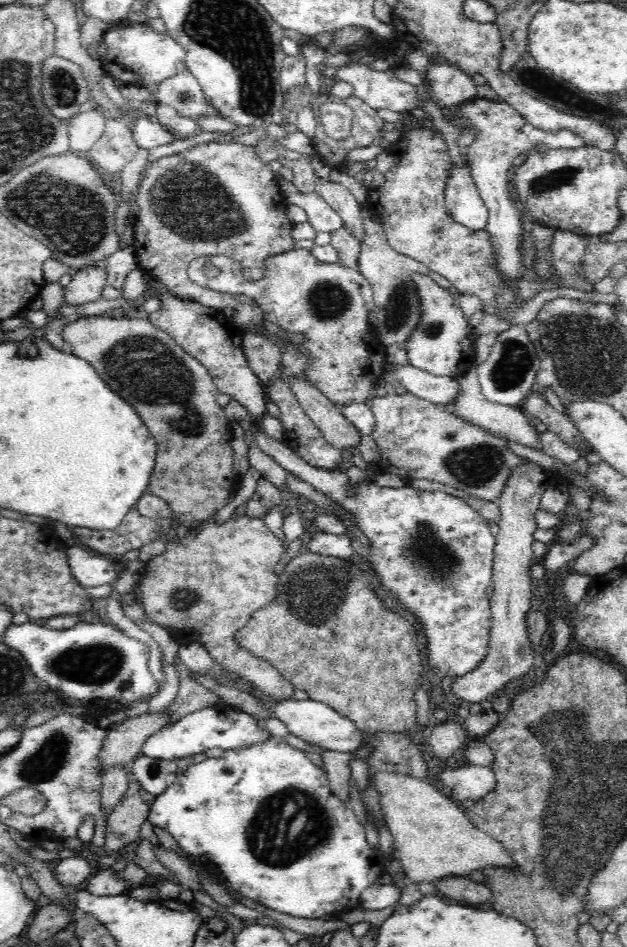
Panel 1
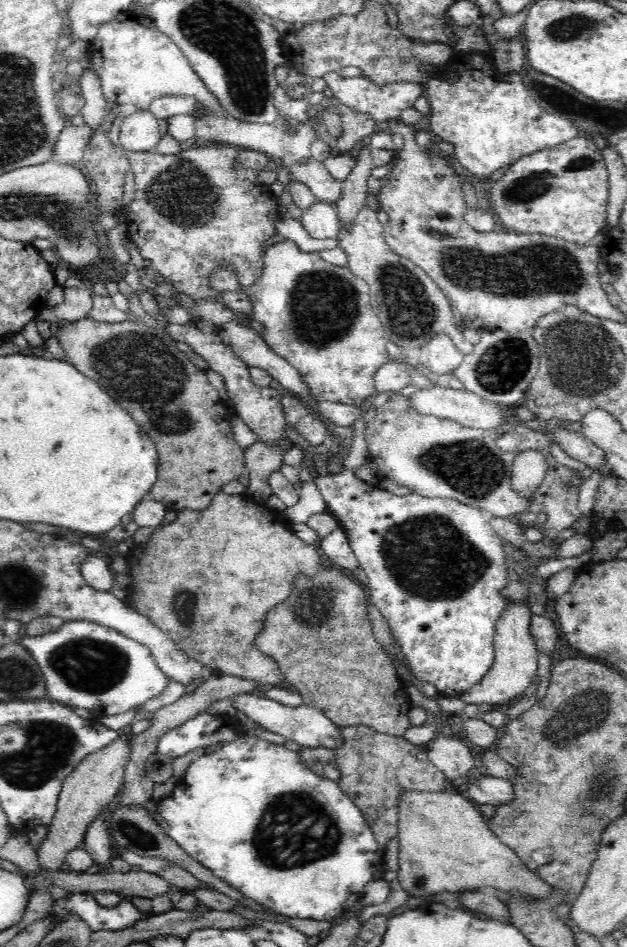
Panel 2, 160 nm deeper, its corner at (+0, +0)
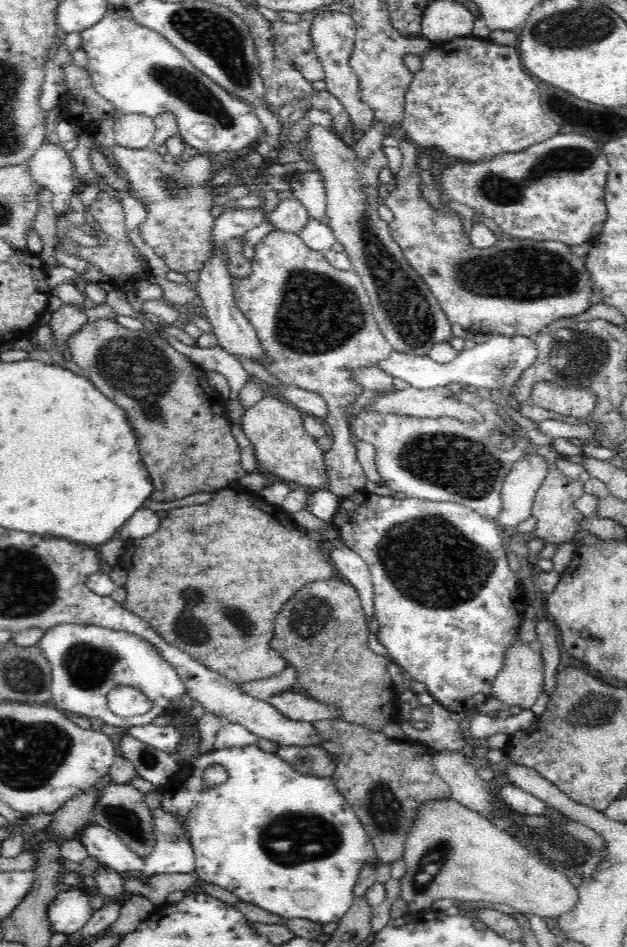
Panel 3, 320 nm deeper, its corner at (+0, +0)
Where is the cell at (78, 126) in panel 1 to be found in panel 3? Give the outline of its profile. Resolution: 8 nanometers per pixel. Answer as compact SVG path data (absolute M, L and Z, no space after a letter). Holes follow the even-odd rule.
M48 143L42 145L25 162L30 169L32 179L52 192L52 207L57 215L63 215L73 211L69 200L76 193L74 186L74 165L68 152L63 149L64 145Z

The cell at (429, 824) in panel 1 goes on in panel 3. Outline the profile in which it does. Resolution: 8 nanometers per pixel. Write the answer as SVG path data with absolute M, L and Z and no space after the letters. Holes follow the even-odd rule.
M452 798L429 801L418 810L416 822L406 838L403 859L406 872L400 878L401 898L407 902L411 914L429 910L435 900L450 898L460 902L508 904L526 915L557 918L570 912L578 902L578 889L570 883L571 872L538 859L519 839L500 830L478 811L470 810Z

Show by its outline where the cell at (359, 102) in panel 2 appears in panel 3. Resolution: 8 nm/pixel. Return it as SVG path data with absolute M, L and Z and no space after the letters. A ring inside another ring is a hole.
M325 9L318 10L315 13L310 29L310 40L317 44L317 52L319 52L321 65L325 72L326 90L334 94L334 97L338 98L338 101L346 108L351 119L352 136L355 142L358 142L372 124L375 115L368 105L362 101L360 80L349 64L356 34L356 23L350 15L345 12Z

